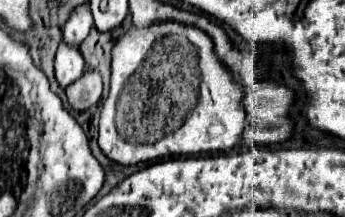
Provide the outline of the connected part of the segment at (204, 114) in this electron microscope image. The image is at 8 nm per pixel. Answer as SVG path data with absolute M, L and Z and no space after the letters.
M154 21L146 27L132 25L112 47L112 81L100 113L98 145L106 157L122 165L198 155L202 151L230 151L250 131L248 113L244 111L246 93L248 85L236 79L214 53L210 35L196 25L178 21Z

